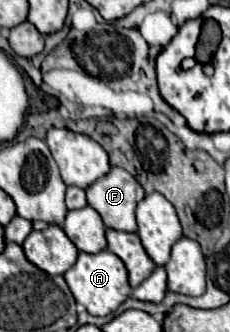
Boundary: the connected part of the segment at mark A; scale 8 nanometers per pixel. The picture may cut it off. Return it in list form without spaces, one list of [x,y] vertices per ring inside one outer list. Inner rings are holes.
[[[103,250],[97,254],[81,252],[77,256],[77,262],[63,274],[63,278],[67,280],[67,286],[71,288],[75,300],[83,304],[87,312],[93,316],[107,316],[131,296],[131,286],[127,282],[127,268],[121,262],[121,258],[109,250]]]

